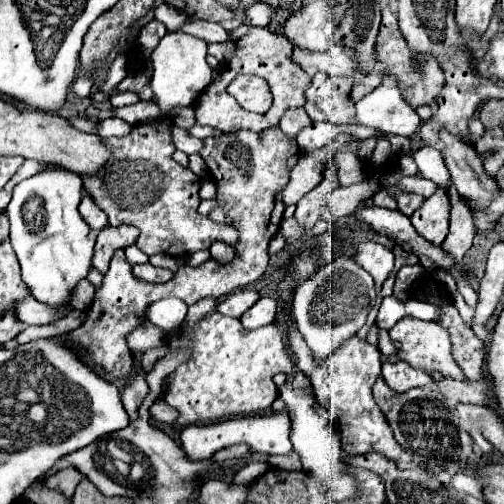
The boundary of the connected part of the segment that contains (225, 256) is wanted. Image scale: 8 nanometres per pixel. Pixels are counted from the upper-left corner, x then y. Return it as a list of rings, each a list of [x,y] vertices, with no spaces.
[[[215,241],[210,249],[211,257],[219,263],[226,264],[236,257],[234,248],[222,241]]]

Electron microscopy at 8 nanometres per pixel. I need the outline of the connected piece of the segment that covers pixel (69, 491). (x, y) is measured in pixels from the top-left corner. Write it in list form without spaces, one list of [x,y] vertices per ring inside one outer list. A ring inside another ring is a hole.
[[[68,467],[68,469],[62,469],[62,471],[54,473],[52,477],[44,479],[44,483],[46,483],[50,489],[62,491],[66,497],[72,497],[76,485],[78,485],[82,479],[84,479],[84,475],[80,475],[80,473],[74,471],[72,467]]]

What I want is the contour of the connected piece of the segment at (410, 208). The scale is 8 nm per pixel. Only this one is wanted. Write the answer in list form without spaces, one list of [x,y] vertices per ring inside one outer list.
[[[398,191],[396,193],[398,211],[402,211],[408,217],[422,205],[422,201],[424,201],[424,197],[422,195],[416,195],[416,193],[406,193],[406,191]]]

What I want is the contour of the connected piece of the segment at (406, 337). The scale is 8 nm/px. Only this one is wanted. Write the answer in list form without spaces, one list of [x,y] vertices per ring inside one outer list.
[[[406,317],[390,329],[390,337],[392,337],[392,341],[400,343],[400,347],[396,349],[396,357],[410,363],[412,367],[422,369],[422,371],[442,371],[444,375],[450,375],[450,379],[466,379],[464,373],[460,371],[460,367],[452,359],[452,353],[450,353],[452,347],[450,347],[450,339],[448,339],[448,331],[438,327],[436,323]]]

